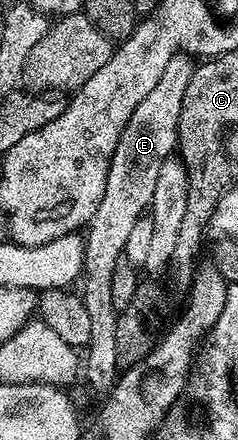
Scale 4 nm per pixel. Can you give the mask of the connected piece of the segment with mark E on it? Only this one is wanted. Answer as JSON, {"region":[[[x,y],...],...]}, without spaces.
{"region":[[[178,52],[175,57],[167,61],[167,66],[155,88],[151,89],[151,92],[147,93],[143,101],[135,107],[112,155],[111,165],[108,167],[107,185],[104,186],[104,195],[99,203],[99,209],[92,215],[85,231],[81,296],[90,315],[91,341],[85,349],[88,357],[83,361],[83,379],[86,379],[88,387],[95,394],[101,395],[100,397],[112,391],[119,377],[115,341],[115,325],[119,309],[114,305],[114,297],[111,295],[115,269],[124,254],[132,226],[150,208],[153,190],[163,161],[172,156],[176,150],[181,101],[195,68],[196,64],[192,56],[185,52]]]}

